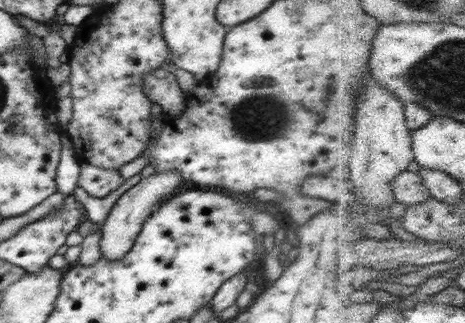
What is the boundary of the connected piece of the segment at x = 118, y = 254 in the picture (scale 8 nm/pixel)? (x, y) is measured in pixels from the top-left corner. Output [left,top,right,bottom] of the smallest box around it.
[100,172,183,260]

